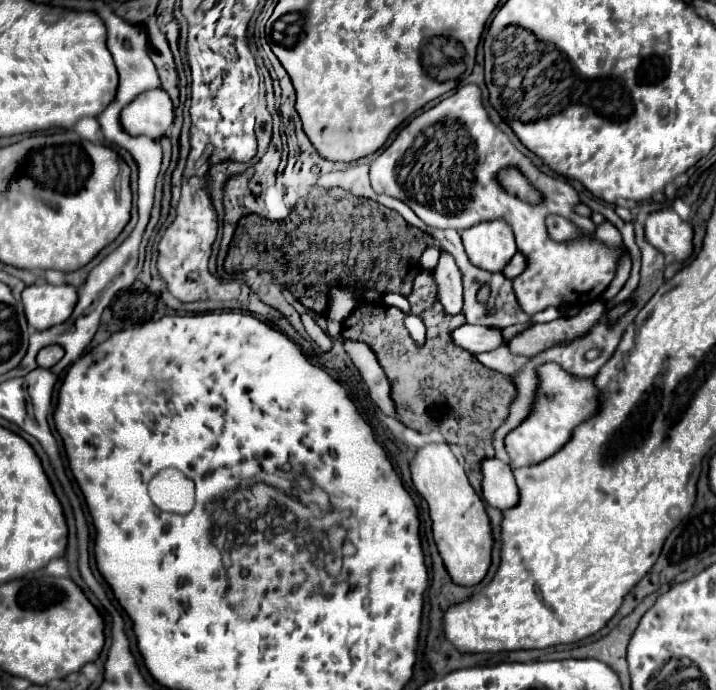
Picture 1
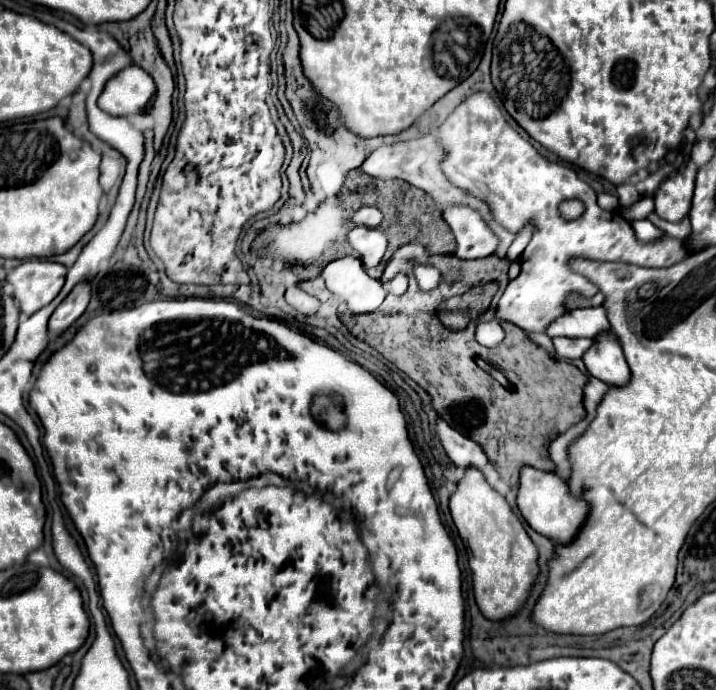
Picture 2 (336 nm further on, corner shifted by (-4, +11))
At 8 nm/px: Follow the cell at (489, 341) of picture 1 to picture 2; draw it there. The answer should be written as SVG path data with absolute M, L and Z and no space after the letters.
M587 307L587 309L573 309L571 313L561 315L553 321L547 329L549 337L597 337L599 333L611 331L611 323L607 319L607 309L601 307Z

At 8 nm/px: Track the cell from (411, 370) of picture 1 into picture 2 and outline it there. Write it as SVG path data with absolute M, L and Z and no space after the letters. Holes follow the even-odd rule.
M491 255L487 259L453 259L449 269L455 269L457 283L443 281L439 289L433 293L423 293L417 287L415 277L409 271L409 265L403 263L401 269L405 269L405 275L409 277L409 287L403 295L387 295L385 301L373 311L363 315L351 315L347 319L341 317L341 321L347 325L347 329L361 341L369 343L373 349L377 349L385 359L389 359L393 365L397 365L405 375L409 375L417 385L421 385L431 397L435 411L457 431L463 431L463 435L471 437L475 443L483 447L489 461L499 471L501 479L509 485L517 487L519 483L519 471L521 467L529 465L543 471L555 471L553 461L547 455L547 427L549 427L549 441L553 441L559 433L565 433L571 425L585 419L585 407L583 407L583 387L587 385L587 375L581 373L575 365L567 361L553 359L547 349L541 345L535 345L527 339L527 333L523 333L519 327L507 325L505 329L505 341L497 349L485 349L475 341L475 323L469 323L463 331L449 331L443 327L439 317L435 315L435 307L459 293L465 293L473 285L483 285L489 281L499 281L499 287L507 287L507 271L509 271L509 259L501 259L497 255ZM475 357L481 357L483 361L505 361L505 373L509 373L509 383L513 385L513 391L503 389L491 375L487 375L483 369L477 367Z

